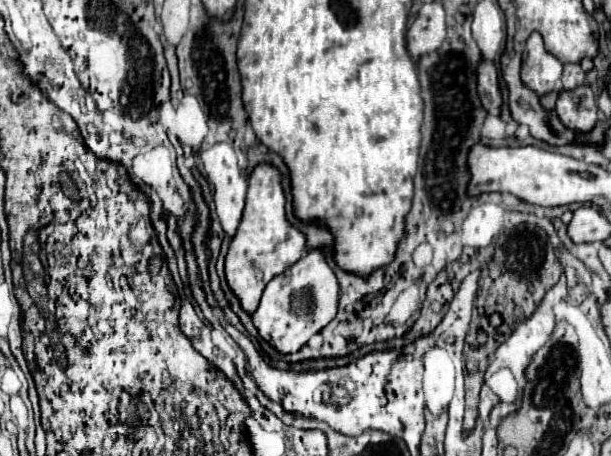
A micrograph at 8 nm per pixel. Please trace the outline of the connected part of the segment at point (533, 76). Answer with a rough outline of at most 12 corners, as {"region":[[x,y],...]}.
{"region":[[535,31],[527,39],[521,79],[537,95],[553,91],[563,63]]}

